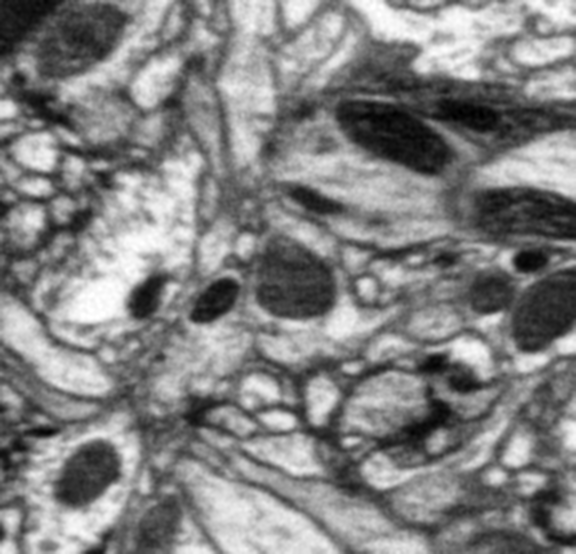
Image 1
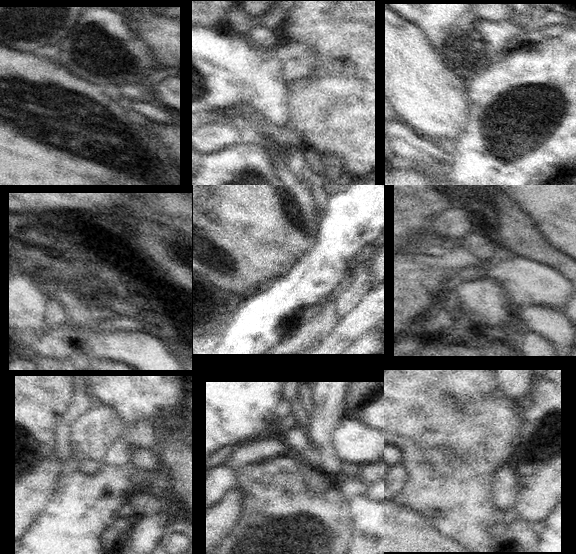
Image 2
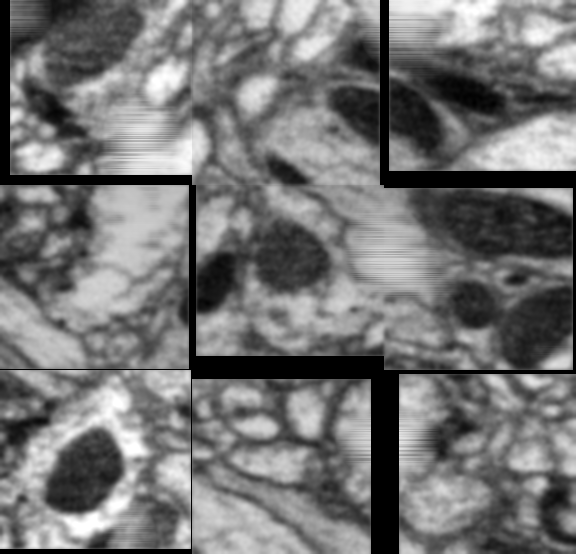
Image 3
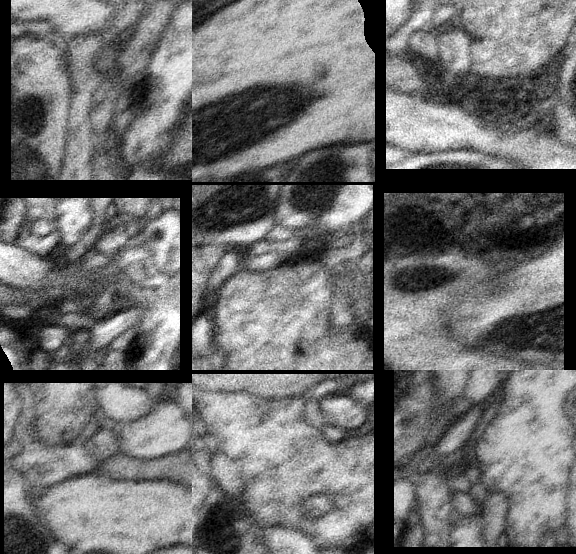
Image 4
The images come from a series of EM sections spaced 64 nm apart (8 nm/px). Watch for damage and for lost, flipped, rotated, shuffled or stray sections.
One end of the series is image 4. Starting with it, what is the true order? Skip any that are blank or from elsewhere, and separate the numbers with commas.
4, 2, 3, 1

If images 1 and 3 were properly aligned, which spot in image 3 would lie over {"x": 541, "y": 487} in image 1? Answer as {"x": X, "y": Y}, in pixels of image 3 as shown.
{"x": 544, "y": 492}

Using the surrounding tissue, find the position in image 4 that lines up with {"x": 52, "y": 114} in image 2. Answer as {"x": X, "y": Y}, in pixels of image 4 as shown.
{"x": 247, "y": 119}

